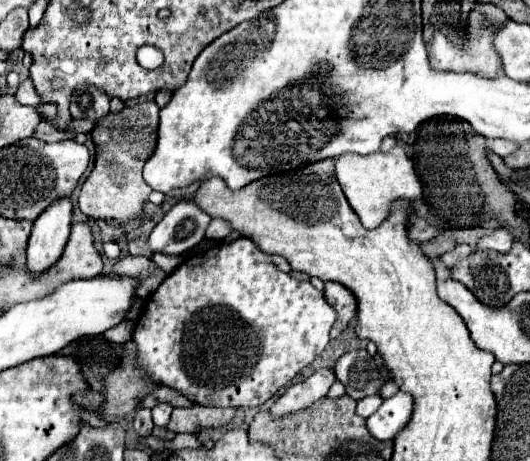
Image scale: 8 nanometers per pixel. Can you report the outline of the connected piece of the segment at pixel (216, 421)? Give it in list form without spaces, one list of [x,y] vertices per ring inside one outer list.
[[[192,405],[192,407],[176,407],[172,411],[172,419],[168,423],[168,429],[174,433],[198,433],[200,429],[208,427],[224,427],[232,421],[234,409],[232,407],[204,407],[204,405]]]

